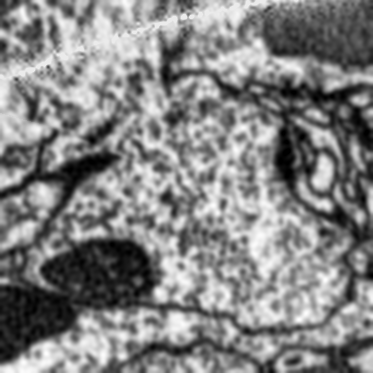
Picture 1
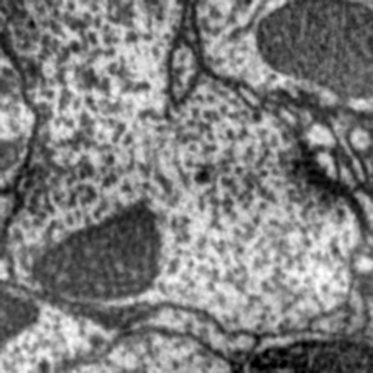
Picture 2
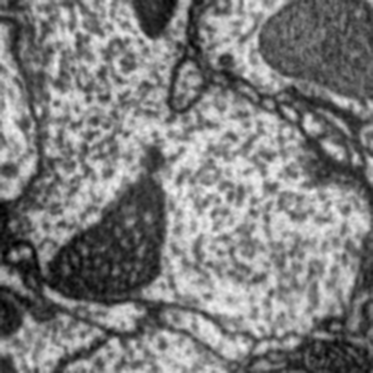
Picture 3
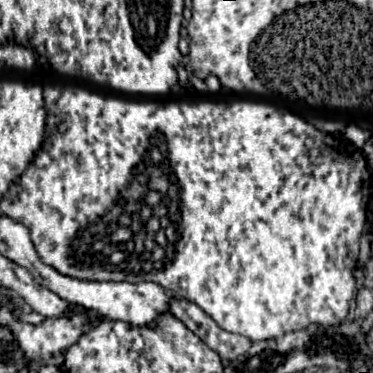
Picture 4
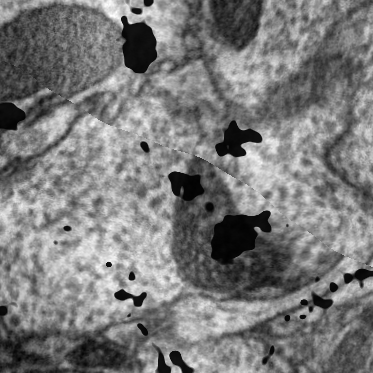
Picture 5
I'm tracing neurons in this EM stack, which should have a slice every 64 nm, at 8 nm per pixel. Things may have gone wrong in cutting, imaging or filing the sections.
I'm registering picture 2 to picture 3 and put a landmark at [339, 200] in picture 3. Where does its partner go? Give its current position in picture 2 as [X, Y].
[331, 212]

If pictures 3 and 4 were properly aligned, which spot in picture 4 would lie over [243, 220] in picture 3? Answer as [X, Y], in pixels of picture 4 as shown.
[241, 208]

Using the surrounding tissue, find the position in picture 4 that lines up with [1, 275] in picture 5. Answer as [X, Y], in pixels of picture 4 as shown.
[343, 271]

